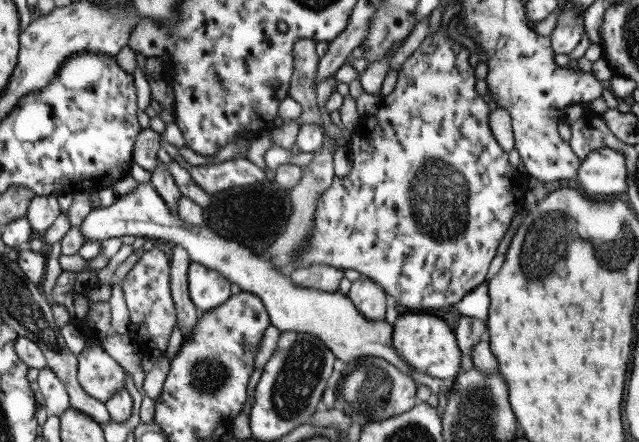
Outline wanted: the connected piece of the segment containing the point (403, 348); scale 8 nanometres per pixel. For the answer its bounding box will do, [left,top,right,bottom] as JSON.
[392,311,460,380]

